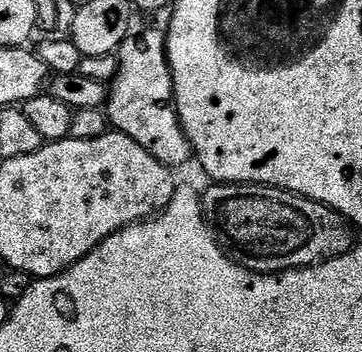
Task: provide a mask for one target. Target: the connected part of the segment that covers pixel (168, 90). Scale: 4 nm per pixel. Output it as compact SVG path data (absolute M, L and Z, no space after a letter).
M155 28L147 30L137 37L137 34L129 36L122 42L117 51L119 59L118 72L115 74L108 89L108 98L105 103L105 113L110 127L118 133L129 136L137 141L141 147L149 151L159 162L170 170L178 170L190 164L193 151L184 135L183 127L179 122L179 116L175 110L174 90L172 88L171 65L167 58L167 34Z

